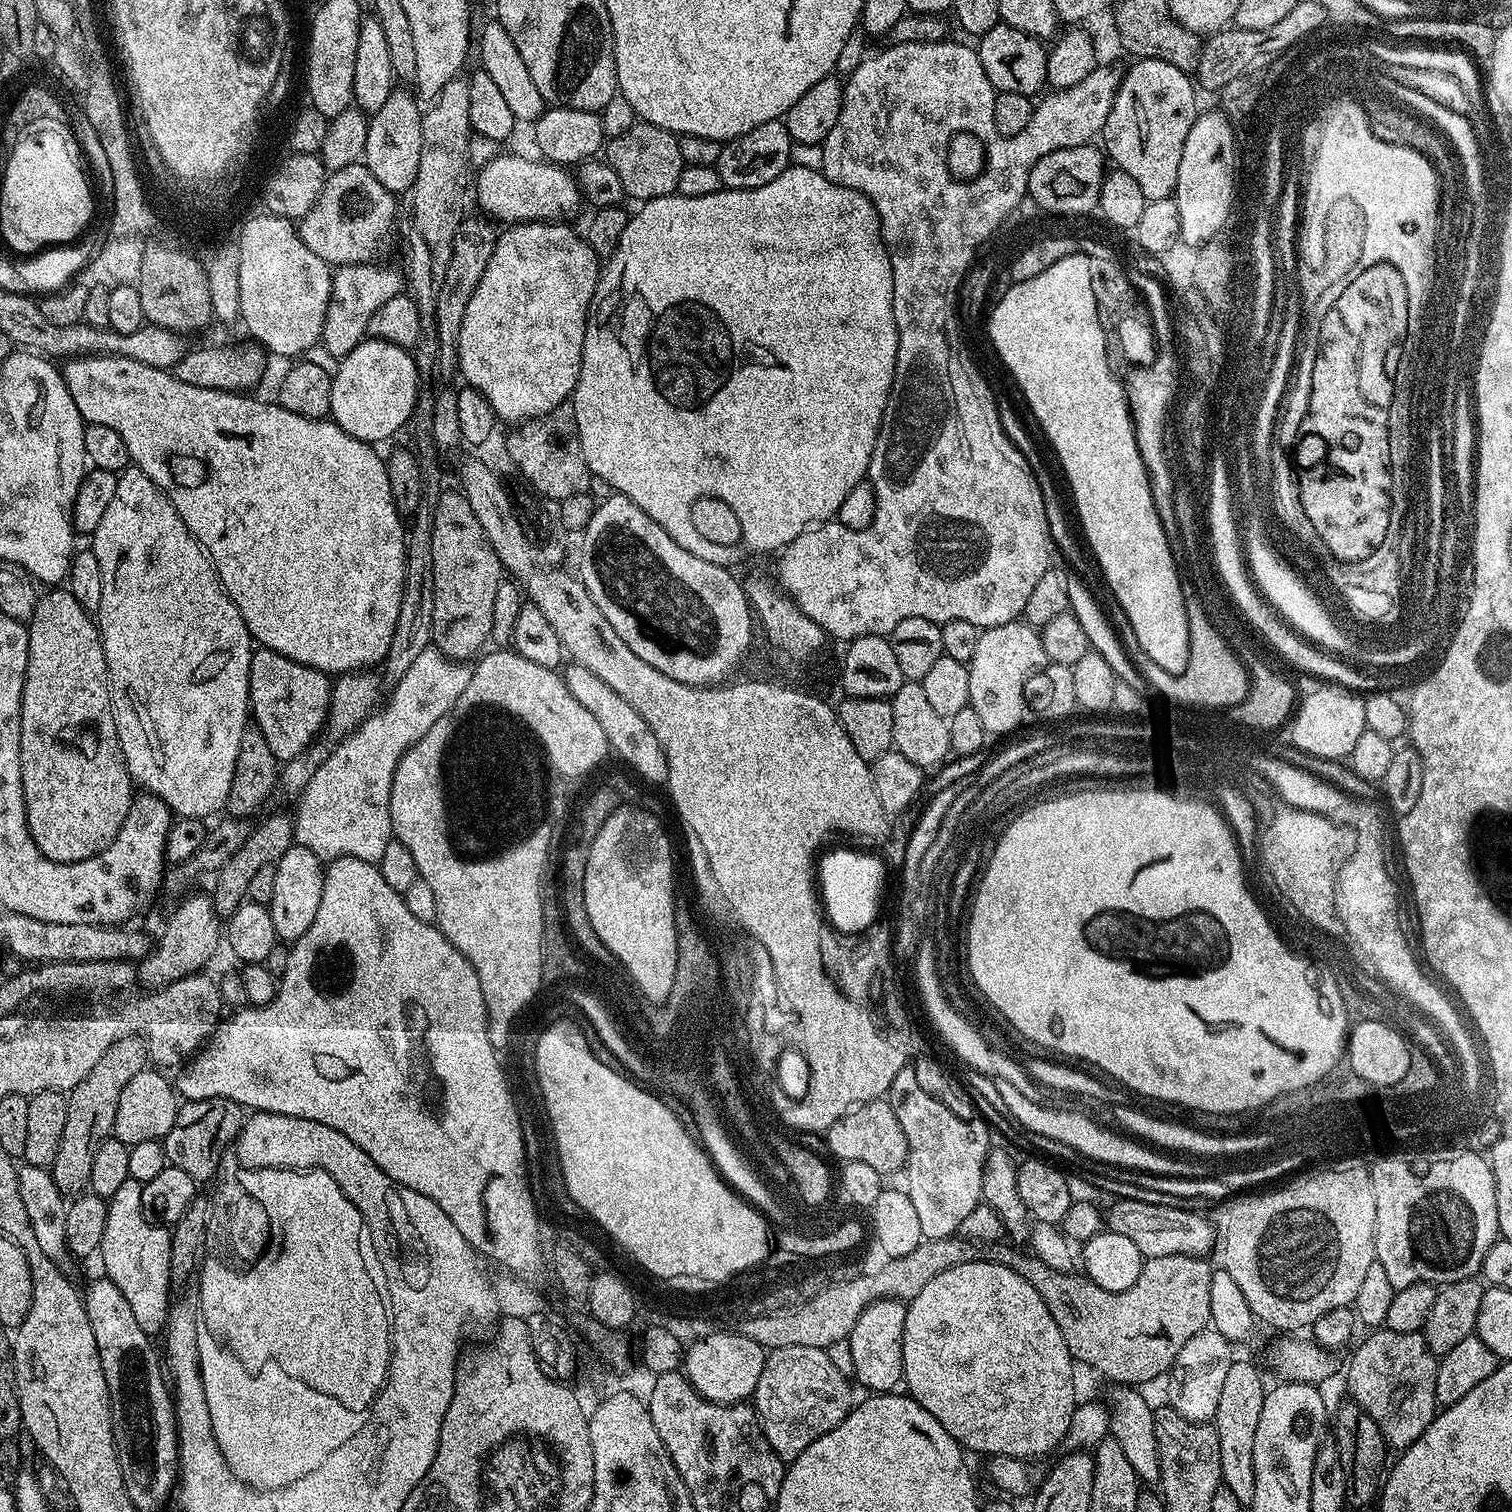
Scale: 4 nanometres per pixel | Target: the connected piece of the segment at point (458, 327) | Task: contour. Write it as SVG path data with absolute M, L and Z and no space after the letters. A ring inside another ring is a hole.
M469 215L460 221L460 229L454 238L454 254L450 258L450 266L446 266L446 278L442 282L442 291L438 294L436 328L440 368L457 367L456 343L462 330L462 318L465 317L466 306L470 303L470 294L474 294L478 282L482 282L482 274L486 274L486 262L490 262L490 254L494 254L497 225L483 215L475 215Z

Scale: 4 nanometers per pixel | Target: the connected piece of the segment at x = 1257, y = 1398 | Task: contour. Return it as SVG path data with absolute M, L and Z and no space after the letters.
M1233 1359L1230 1370L1226 1370L1226 1378L1222 1381L1222 1395L1218 1397L1218 1410L1214 1417L1214 1427L1218 1434L1218 1458L1222 1458L1223 1487L1238 1498L1245 1506L1251 1505L1254 1498L1254 1433L1258 1430L1258 1417L1262 1415L1262 1402L1266 1391L1266 1383L1260 1372L1248 1360Z

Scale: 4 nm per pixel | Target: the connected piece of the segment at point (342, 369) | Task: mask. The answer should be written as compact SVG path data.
M365 338L339 361L330 390L331 419L346 434L379 445L379 440L390 439L411 421L416 398L422 391L420 381L422 375L409 349L394 342Z

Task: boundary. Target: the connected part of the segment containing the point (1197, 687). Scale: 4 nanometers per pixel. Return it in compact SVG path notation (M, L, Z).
M1193 594L1184 601L1188 619L1188 665L1175 677L1171 693L1180 700L1199 701L1205 704L1230 704L1248 694L1249 677L1245 661L1236 657L1225 635L1215 628L1208 617L1205 601Z

